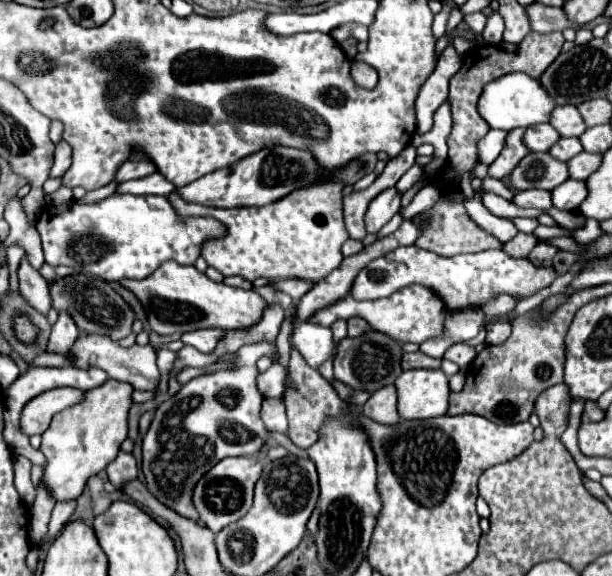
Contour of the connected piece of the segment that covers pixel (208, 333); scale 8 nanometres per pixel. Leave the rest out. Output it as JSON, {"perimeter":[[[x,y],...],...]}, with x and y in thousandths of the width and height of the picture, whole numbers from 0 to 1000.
{"perimeter":[[[322,571],[322,575],[309,575],[309,578],[299,578],[296,592],[306,595],[306,599],[315,599],[322,602],[325,609],[338,613],[342,606],[351,606],[355,592],[368,582],[364,571]]]}

